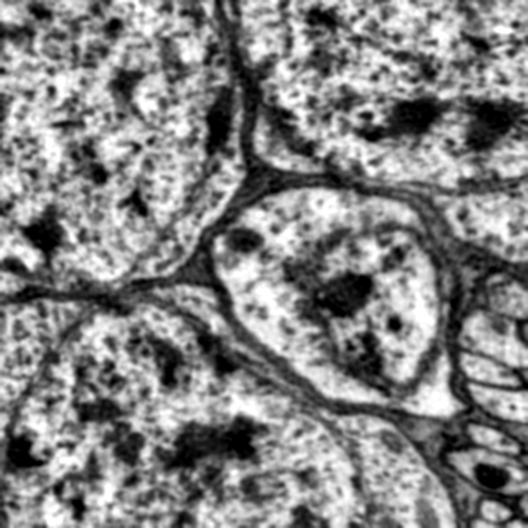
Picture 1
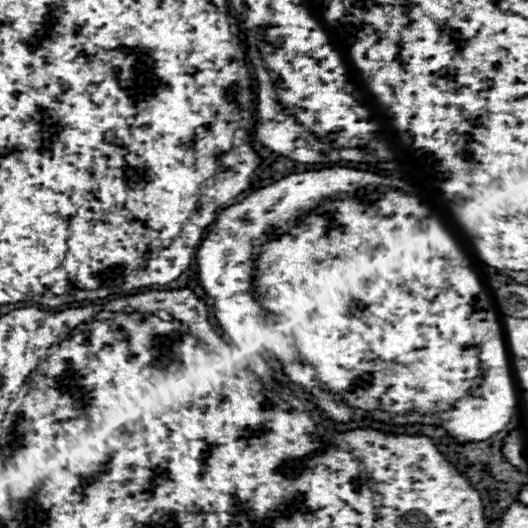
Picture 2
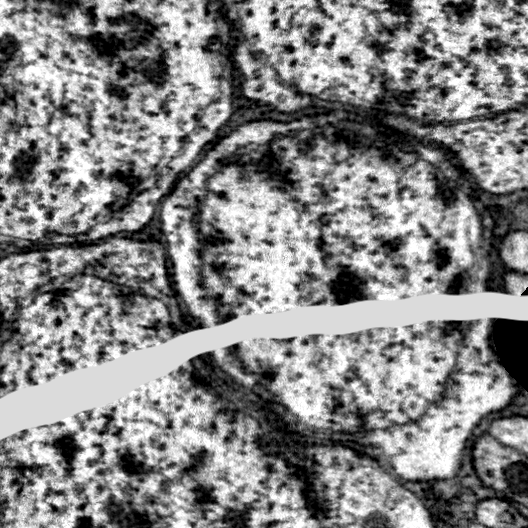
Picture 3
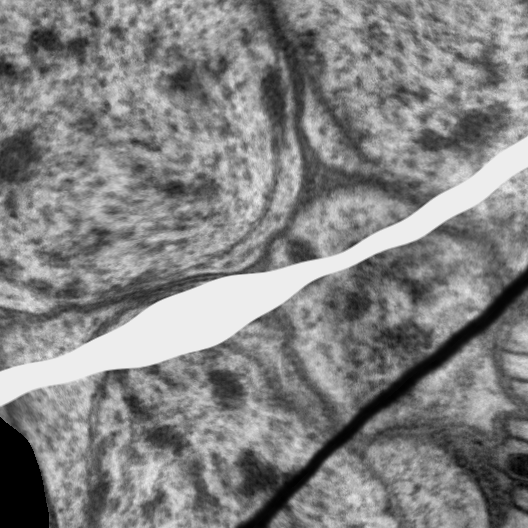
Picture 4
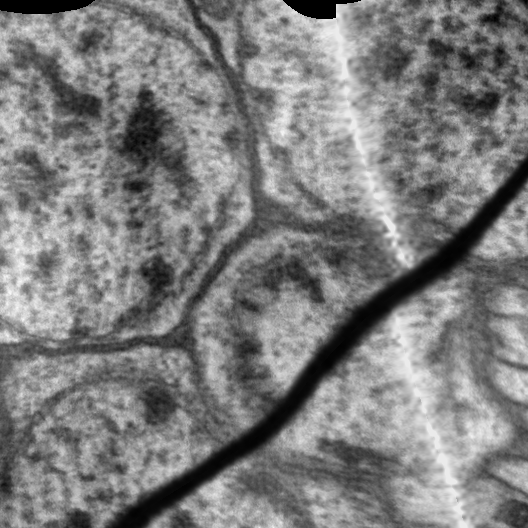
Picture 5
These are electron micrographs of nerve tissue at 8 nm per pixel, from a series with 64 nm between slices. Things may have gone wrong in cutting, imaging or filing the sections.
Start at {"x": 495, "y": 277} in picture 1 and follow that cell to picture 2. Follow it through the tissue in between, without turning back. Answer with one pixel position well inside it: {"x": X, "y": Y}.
{"x": 518, "y": 301}

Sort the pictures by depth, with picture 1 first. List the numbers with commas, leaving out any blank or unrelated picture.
1, 4, 2, 5, 3

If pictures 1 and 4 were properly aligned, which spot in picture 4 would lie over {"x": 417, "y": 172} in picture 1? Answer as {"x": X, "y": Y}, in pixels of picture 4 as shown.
{"x": 484, "y": 214}

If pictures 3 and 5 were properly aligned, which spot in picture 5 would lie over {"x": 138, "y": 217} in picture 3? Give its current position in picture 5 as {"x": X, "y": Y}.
{"x": 163, "y": 322}

